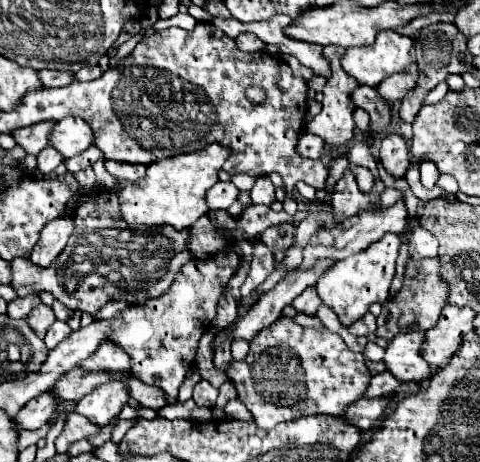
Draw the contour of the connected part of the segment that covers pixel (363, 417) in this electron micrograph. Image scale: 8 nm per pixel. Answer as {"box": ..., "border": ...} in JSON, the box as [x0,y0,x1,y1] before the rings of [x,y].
{"box":[344,396,392,430],"border":[[[392,396],[362,398],[354,406],[350,406],[350,410],[346,410],[344,418],[350,418],[350,422],[354,422],[360,430],[368,430],[370,426],[374,426],[382,418],[390,400],[392,400]]]}

